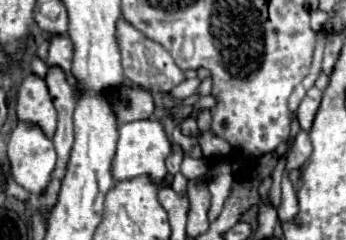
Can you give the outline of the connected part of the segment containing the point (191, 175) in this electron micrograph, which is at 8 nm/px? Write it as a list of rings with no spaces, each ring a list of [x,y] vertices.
[[[188,154],[184,156],[184,162],[182,162],[182,168],[180,172],[188,178],[188,180],[196,180],[196,178],[204,178],[206,176],[206,162],[204,160],[198,160],[198,158],[190,158]]]

